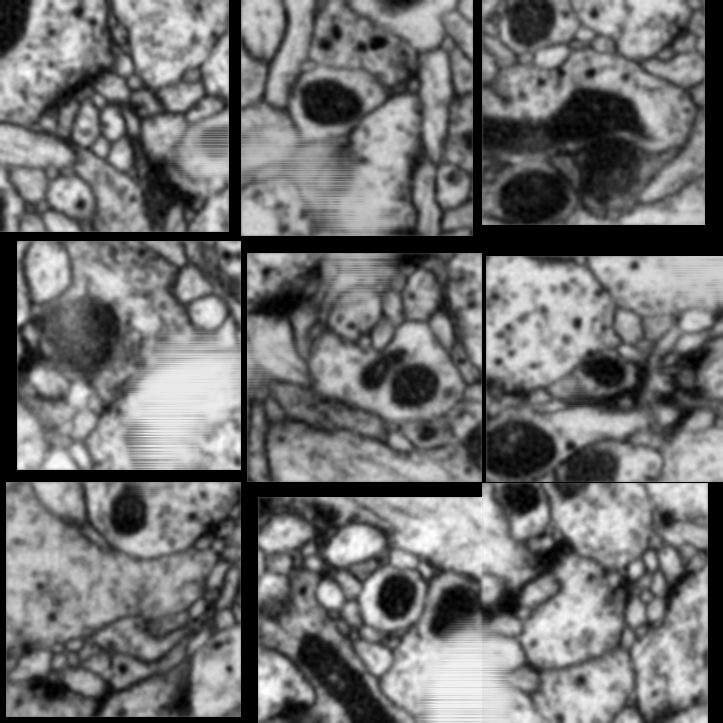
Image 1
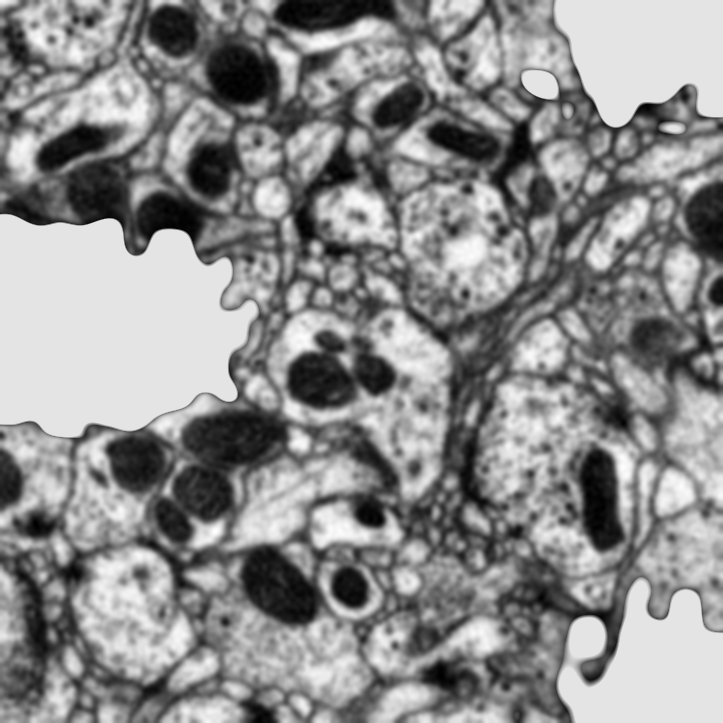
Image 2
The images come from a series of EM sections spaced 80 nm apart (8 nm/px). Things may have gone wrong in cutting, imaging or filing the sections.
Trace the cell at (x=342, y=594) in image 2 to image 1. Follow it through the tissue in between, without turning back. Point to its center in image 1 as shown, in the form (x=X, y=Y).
(x=389, y=599)

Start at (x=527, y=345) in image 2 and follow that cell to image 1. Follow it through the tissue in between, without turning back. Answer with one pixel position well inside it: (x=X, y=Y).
(x=205, y=315)

